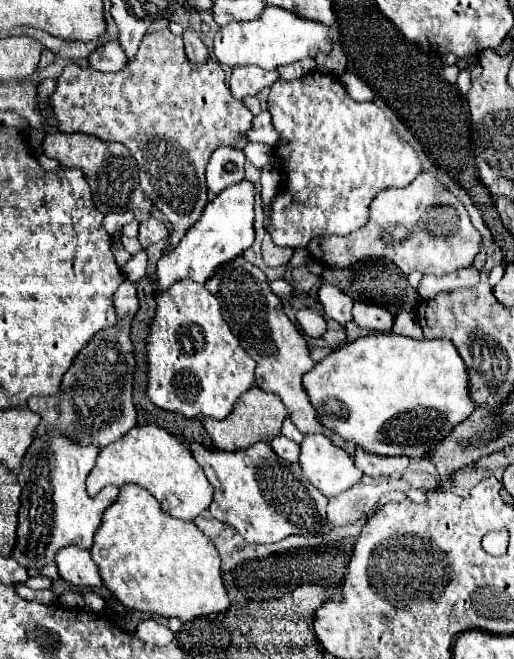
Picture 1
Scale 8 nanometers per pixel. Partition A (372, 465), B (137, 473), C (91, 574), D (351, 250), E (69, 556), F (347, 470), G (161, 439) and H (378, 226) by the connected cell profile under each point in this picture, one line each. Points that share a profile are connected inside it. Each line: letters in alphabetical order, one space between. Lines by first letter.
A
B G
C E
D H
F

